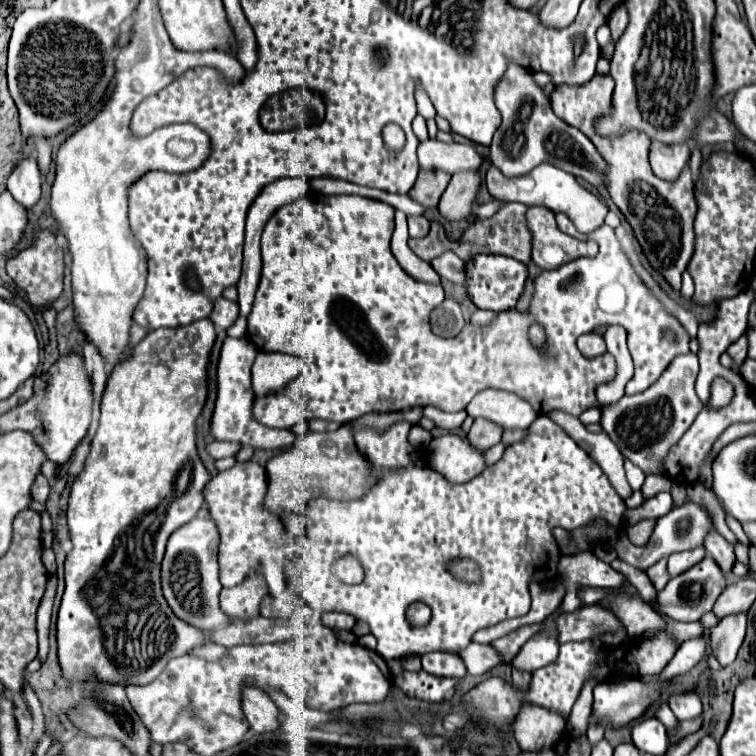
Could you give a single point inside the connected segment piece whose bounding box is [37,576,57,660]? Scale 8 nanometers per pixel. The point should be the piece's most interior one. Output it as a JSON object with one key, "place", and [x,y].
{"place":[44,613]}

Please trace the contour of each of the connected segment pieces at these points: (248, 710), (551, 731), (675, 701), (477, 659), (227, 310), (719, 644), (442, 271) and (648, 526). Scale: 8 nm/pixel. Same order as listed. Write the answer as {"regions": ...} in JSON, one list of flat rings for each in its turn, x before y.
{"regions":[[[251,684,243,686,241,706,243,706,243,712,245,712,249,726,255,732,269,732,279,726,279,708,257,686,251,686]],[[523,706,515,720,515,740,523,752,539,752,561,740,565,720,561,714,541,706]],[[695,692,681,694,681,696,671,696,669,698,669,708,677,716,679,722,683,720,693,720,701,714,701,700]],[[471,642,469,648,459,652,459,656,463,656,463,662,467,664,467,672,473,676,481,676,491,668,503,664,503,654,491,644]],[[219,298,219,300,215,302,215,308,213,308,213,312,211,312,209,318,213,320,213,324,215,324,217,328,227,330,227,328,237,320,237,316,239,316,237,302,231,302,231,300,227,300,227,298]],[[747,612,725,616,717,626,711,628,711,650,723,666,729,666,735,660,745,638,745,630]],[[445,252,439,258,435,258,431,262,431,266,437,270,437,274,443,280,449,280,453,284,461,284,465,286,467,282,467,270,465,270,465,262,455,254,455,252]],[[647,519,627,527,627,536,636,546,644,546,649,542,656,519]]]}

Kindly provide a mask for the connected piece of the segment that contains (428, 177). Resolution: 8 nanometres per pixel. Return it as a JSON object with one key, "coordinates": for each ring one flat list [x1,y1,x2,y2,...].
{"coordinates":[[419,172,419,178,415,182,415,188,409,192,415,200,421,200,427,208,437,208,441,194,445,192,449,184,449,176,443,172]]}

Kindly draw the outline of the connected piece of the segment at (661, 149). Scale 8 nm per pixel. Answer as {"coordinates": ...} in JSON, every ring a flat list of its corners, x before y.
{"coordinates":[[651,142,651,154,649,162,655,172,655,176,663,180,677,180,683,168,689,164,691,158,691,146,687,144,655,144]]}

